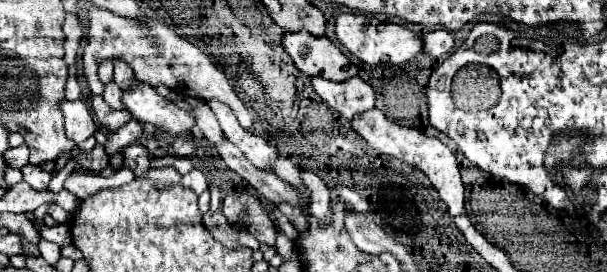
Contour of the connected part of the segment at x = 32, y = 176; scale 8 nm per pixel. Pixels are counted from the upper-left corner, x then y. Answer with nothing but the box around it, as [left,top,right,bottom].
[22,163,52,191]

